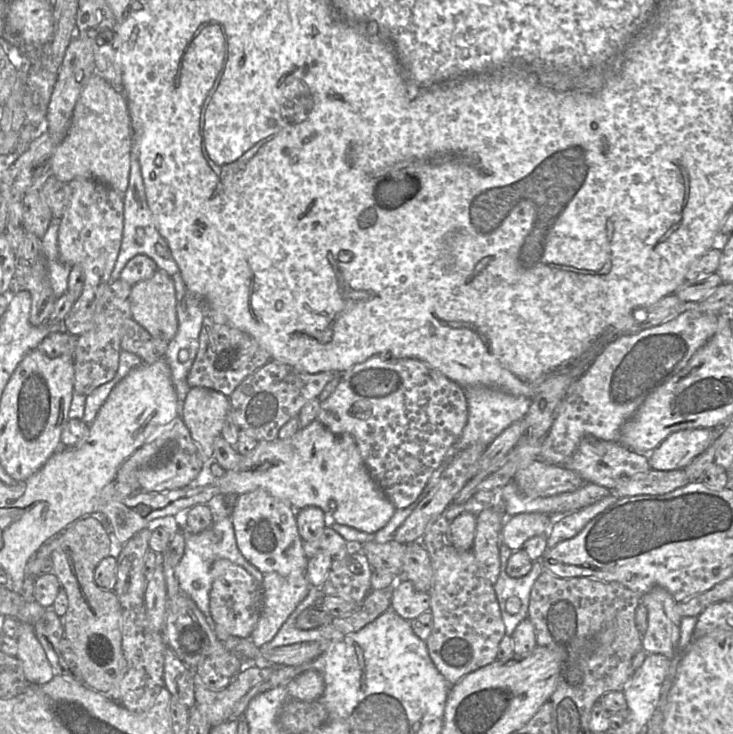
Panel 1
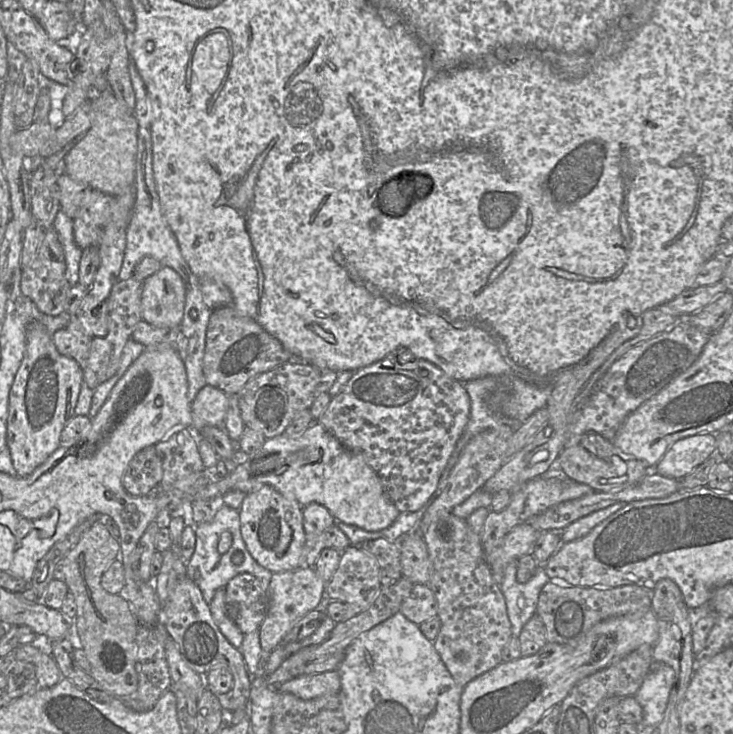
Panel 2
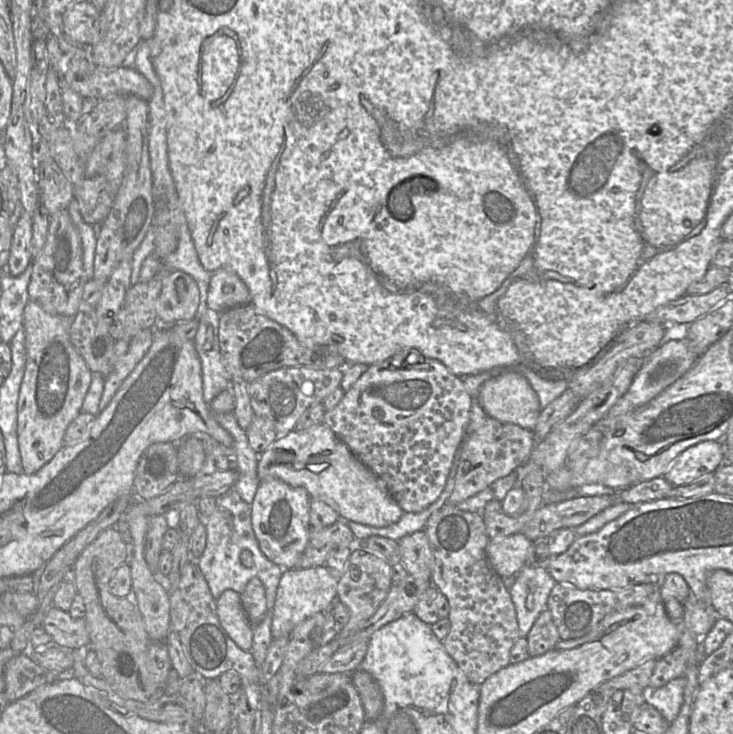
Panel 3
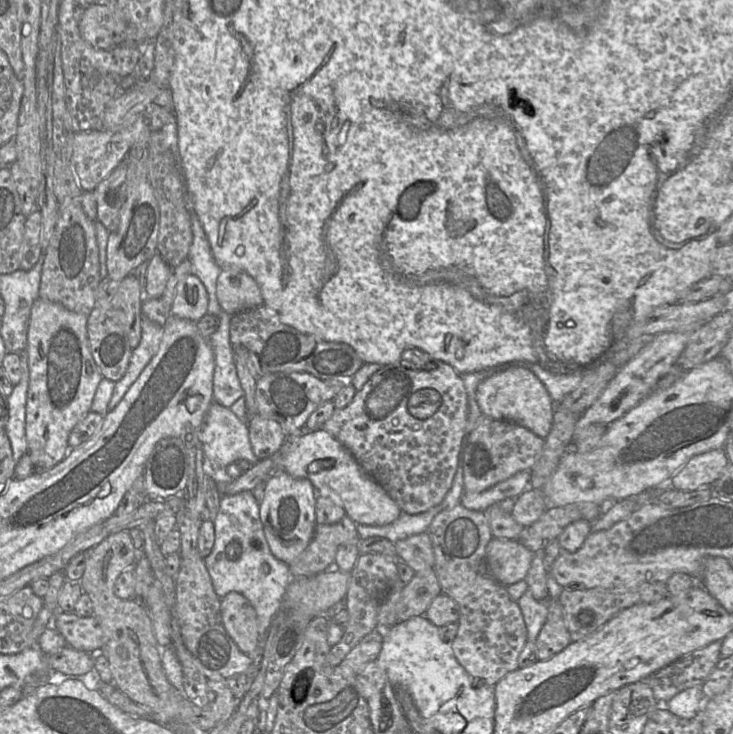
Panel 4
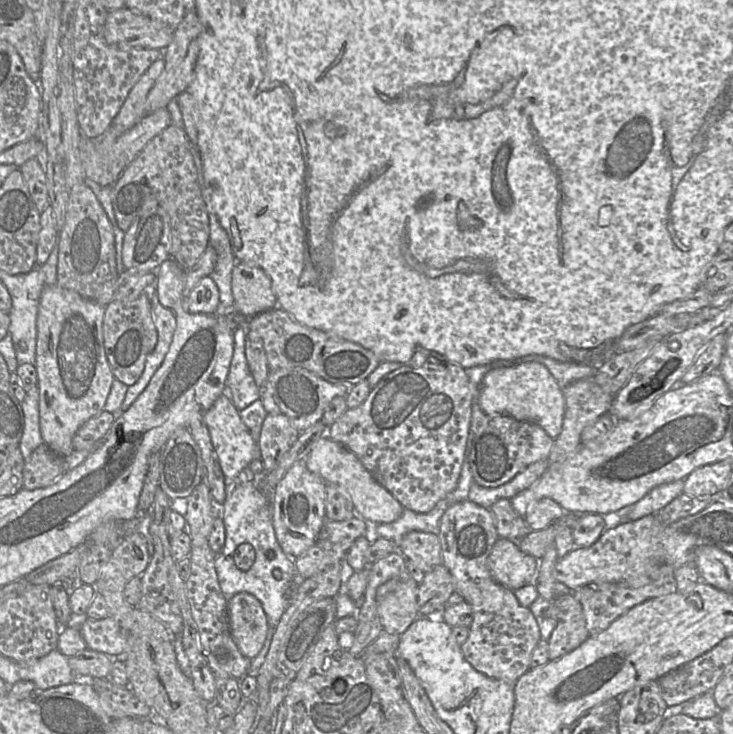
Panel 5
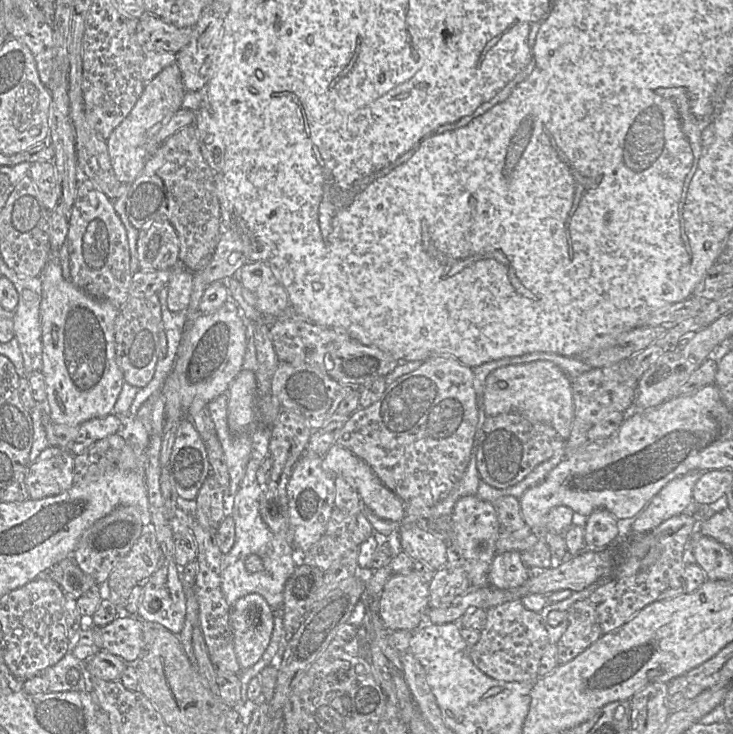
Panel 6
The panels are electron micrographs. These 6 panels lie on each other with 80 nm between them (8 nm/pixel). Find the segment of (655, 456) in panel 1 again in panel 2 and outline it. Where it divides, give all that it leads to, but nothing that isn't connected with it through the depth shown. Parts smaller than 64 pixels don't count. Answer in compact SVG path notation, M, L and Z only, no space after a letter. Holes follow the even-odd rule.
M698 434L675 442L653 470L663 476L682 480L716 452L715 434Z

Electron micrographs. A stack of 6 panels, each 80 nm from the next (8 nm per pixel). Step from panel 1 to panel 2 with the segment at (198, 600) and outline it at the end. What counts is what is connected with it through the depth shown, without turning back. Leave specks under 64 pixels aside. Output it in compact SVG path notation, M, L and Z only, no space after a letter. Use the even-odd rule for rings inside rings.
M223 505L214 515L212 521L196 525L196 546L191 559L186 564L187 576L199 587L205 602L210 606L218 589L223 589L228 582L241 573L255 576L262 584L264 590L268 590L273 573L259 565L247 551L241 535L240 514L238 509ZM223 532L232 535L232 543L227 552L219 553L218 543ZM236 552L242 552L244 560L240 565L235 565L232 557Z

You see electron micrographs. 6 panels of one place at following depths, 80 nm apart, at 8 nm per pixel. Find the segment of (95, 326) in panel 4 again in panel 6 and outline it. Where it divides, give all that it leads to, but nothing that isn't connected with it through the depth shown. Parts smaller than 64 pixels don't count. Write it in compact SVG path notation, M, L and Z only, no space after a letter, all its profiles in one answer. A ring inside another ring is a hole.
M158 292L152 296L133 296L118 306L115 320L115 359L125 383L141 389L149 384L156 366L167 352L167 337L162 321Z

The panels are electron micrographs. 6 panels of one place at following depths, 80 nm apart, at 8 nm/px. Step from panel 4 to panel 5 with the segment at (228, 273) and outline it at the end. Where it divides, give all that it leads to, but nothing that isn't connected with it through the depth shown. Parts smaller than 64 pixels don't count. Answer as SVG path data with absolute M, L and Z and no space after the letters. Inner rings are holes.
M238 262L232 270L232 310L244 318L278 307L269 276L257 266Z

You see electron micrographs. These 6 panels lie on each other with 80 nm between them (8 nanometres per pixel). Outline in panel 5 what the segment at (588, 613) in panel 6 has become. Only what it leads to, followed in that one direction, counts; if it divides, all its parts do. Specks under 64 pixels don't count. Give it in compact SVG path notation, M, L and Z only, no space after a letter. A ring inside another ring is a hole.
M572 594L554 600L558 615L557 625L548 639L550 660L557 660L573 651L591 636L582 605Z

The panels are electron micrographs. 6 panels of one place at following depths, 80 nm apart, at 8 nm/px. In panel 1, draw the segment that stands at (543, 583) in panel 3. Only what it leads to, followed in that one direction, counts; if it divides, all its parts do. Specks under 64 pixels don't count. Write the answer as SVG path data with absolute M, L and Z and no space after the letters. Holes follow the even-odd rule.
M500 544L500 574L494 590L500 605L506 635L511 636L518 624L527 618L530 593L534 582L545 569L541 561L533 561L530 572L522 577L511 577L506 571L513 551Z

